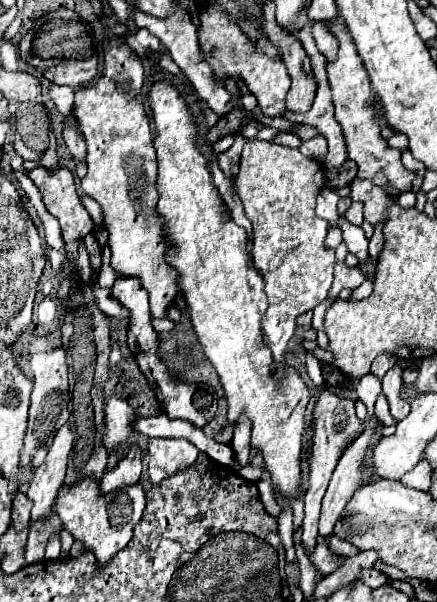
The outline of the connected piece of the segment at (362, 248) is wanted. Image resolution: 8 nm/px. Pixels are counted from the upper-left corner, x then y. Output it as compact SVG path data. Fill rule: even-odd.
M339 219L337 223L331 223L331 225L339 225L343 229L343 241L347 243L349 253L353 253L359 259L359 265L363 265L369 259L369 253L367 253L369 241L367 241L363 229L357 225L351 225L347 219Z

